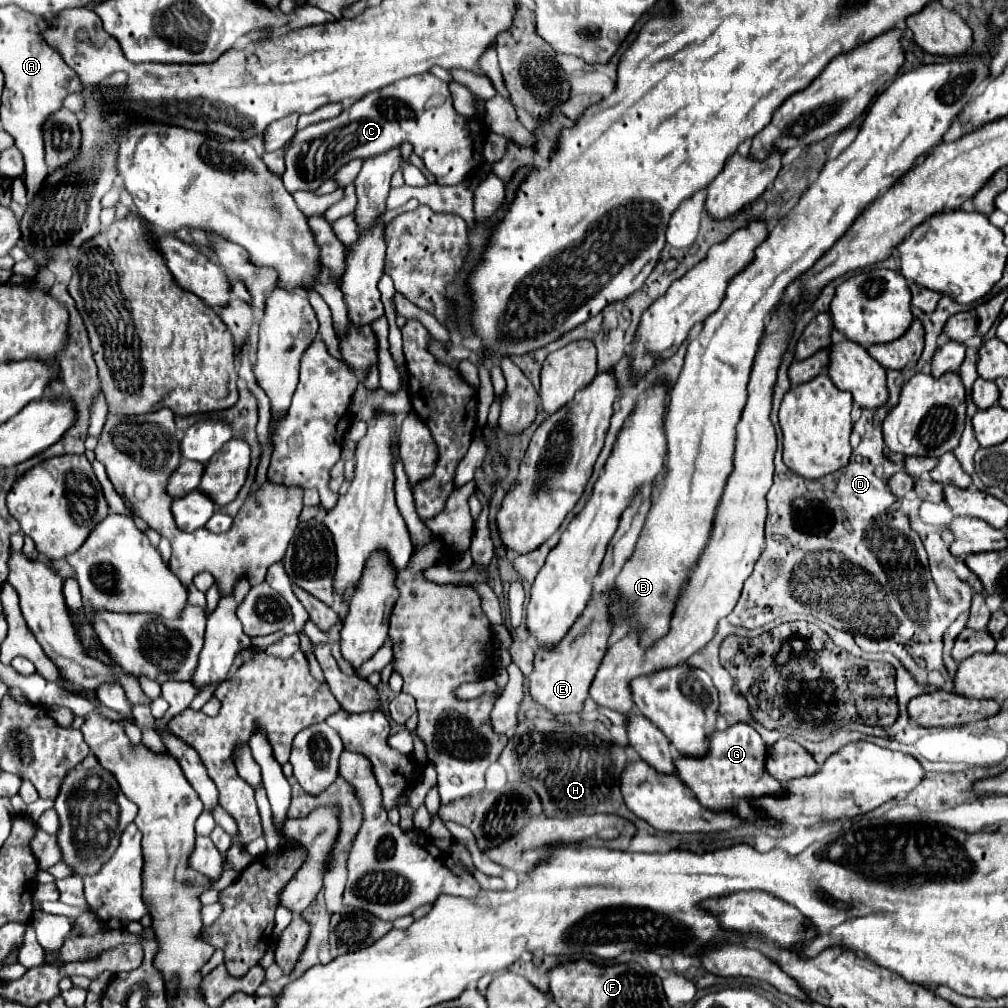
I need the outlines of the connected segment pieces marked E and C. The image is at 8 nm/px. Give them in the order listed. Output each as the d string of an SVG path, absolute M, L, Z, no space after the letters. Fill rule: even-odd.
M602 593L594 601L588 603L584 613L576 619L566 637L554 645L552 649L536 647L534 649L534 669L528 675L528 689L536 703L546 707L552 713L576 713L582 709L584 699L588 697L588 689L596 669L608 647L608 637L612 633L612 621L608 617L608 601L610 595Z
M430 73L414 75L362 97L330 121L320 121L298 131L292 147L286 151L286 171L282 175L284 187L290 193L316 191L348 161L380 155L406 141L414 145L414 153L424 161L438 185L456 185L462 183L472 169L476 169L474 163L482 165L480 129L480 121L466 119L454 111L448 83ZM320 143L322 167L316 165L316 149Z

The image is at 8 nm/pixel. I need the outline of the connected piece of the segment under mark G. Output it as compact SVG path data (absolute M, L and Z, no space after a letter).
M748 723L730 725L726 731L716 731L708 735L708 753L704 757L680 757L674 761L678 777L694 791L698 801L708 809L734 811L742 819L752 821L752 805L750 801L760 795L778 795L782 785L774 781L766 769L766 743L760 733Z

